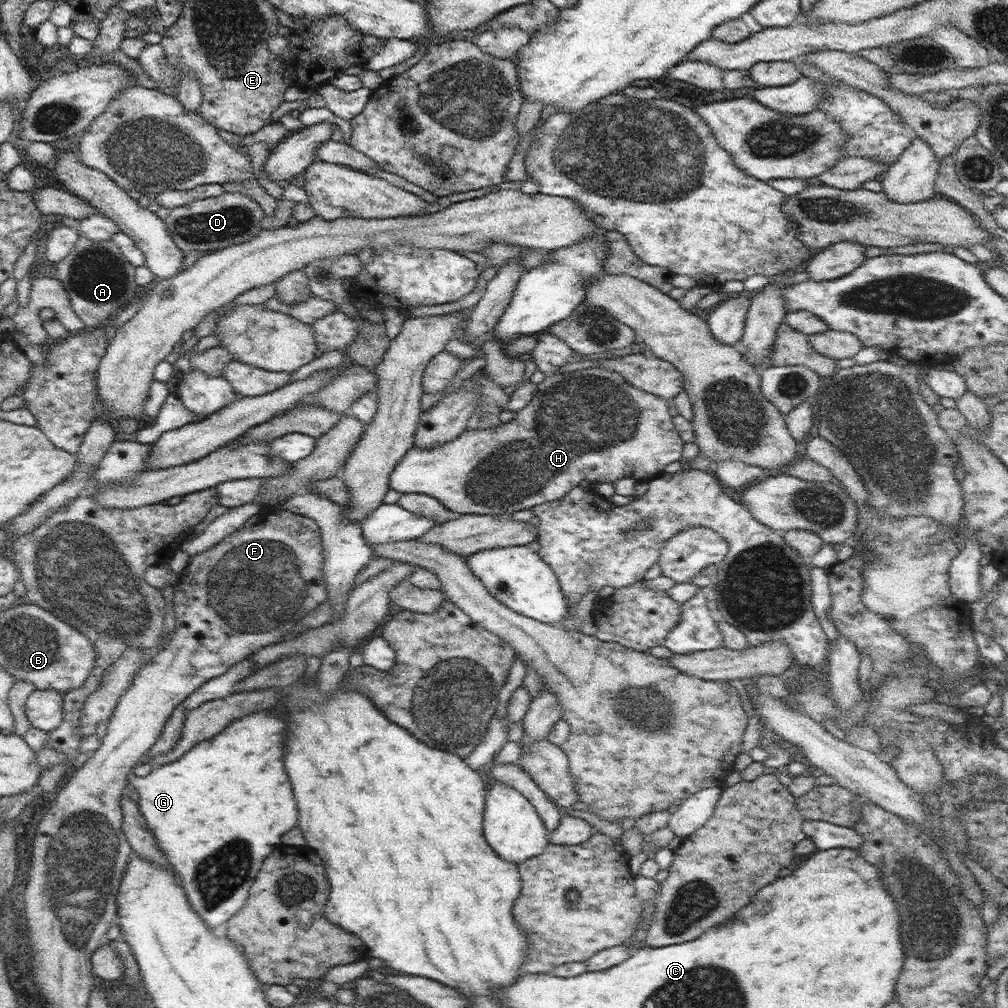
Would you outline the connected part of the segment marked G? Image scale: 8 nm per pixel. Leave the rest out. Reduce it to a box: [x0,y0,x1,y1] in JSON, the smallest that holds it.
[127,710,298,930]

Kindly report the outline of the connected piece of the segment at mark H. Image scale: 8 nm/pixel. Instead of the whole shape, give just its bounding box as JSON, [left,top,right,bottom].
[390,367,685,514]

